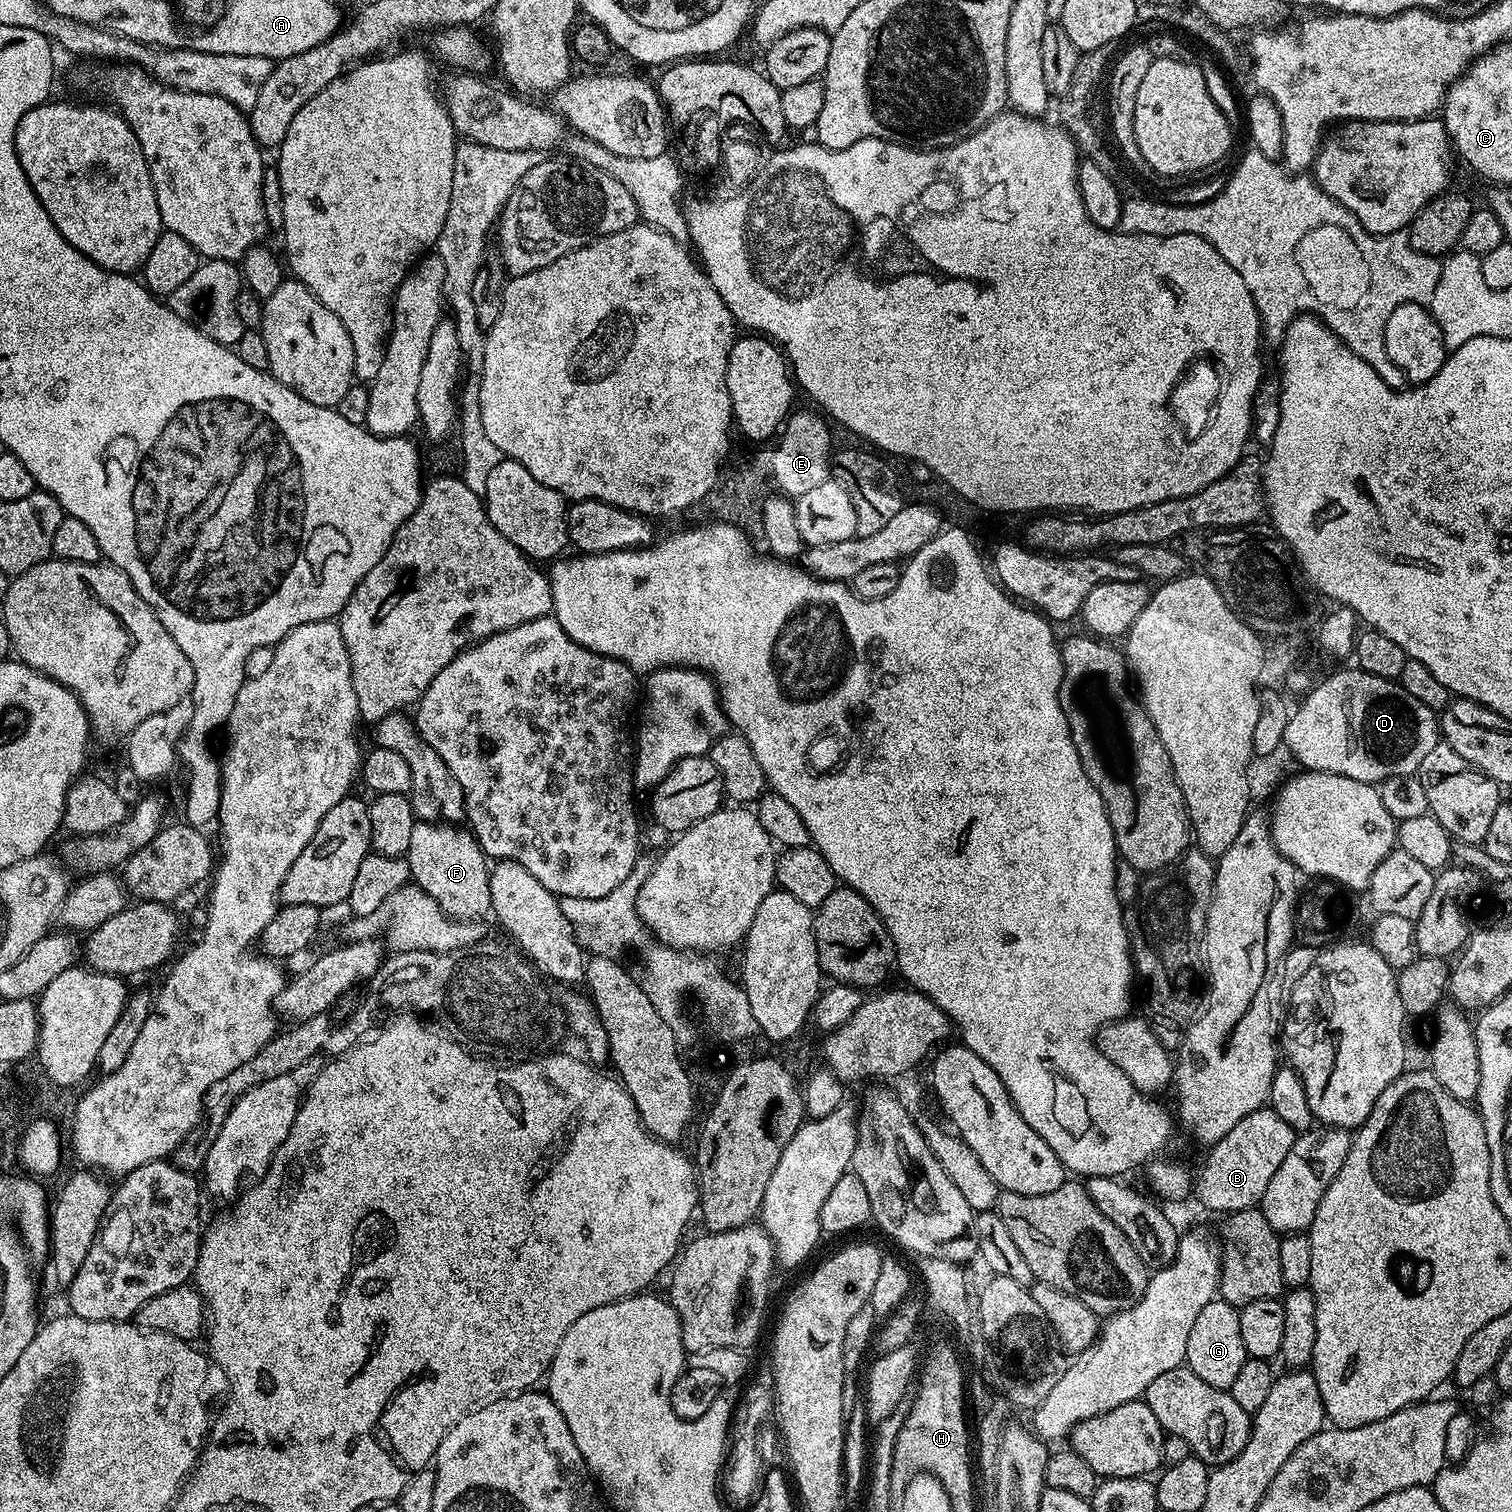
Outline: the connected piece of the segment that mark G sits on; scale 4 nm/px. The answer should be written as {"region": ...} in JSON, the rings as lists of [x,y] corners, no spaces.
{"region":[[[1219,1298],[1212,1300],[1194,1318],[1190,1338],[1186,1341],[1186,1366],[1202,1381],[1220,1389],[1231,1389],[1238,1370],[1249,1360],[1249,1354],[1242,1346],[1242,1330],[1238,1326],[1240,1313],[1232,1304]]]}

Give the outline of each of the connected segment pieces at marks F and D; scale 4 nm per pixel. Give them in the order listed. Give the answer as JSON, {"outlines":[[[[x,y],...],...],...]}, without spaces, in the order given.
{"outlines":[[[[416,822],[406,859],[415,885],[434,898],[442,911],[462,921],[479,921],[492,911],[489,857],[467,827],[452,822]]],[[[1359,666],[1332,672],[1324,681],[1317,683],[1303,697],[1300,705],[1286,722],[1283,747],[1309,772],[1342,774],[1342,778],[1354,778],[1354,782],[1366,782],[1379,786],[1392,776],[1409,777],[1419,773],[1426,754],[1441,743],[1440,725],[1437,713],[1422,706],[1418,698],[1406,694],[1404,687],[1395,680],[1378,678],[1363,672]]]]}

